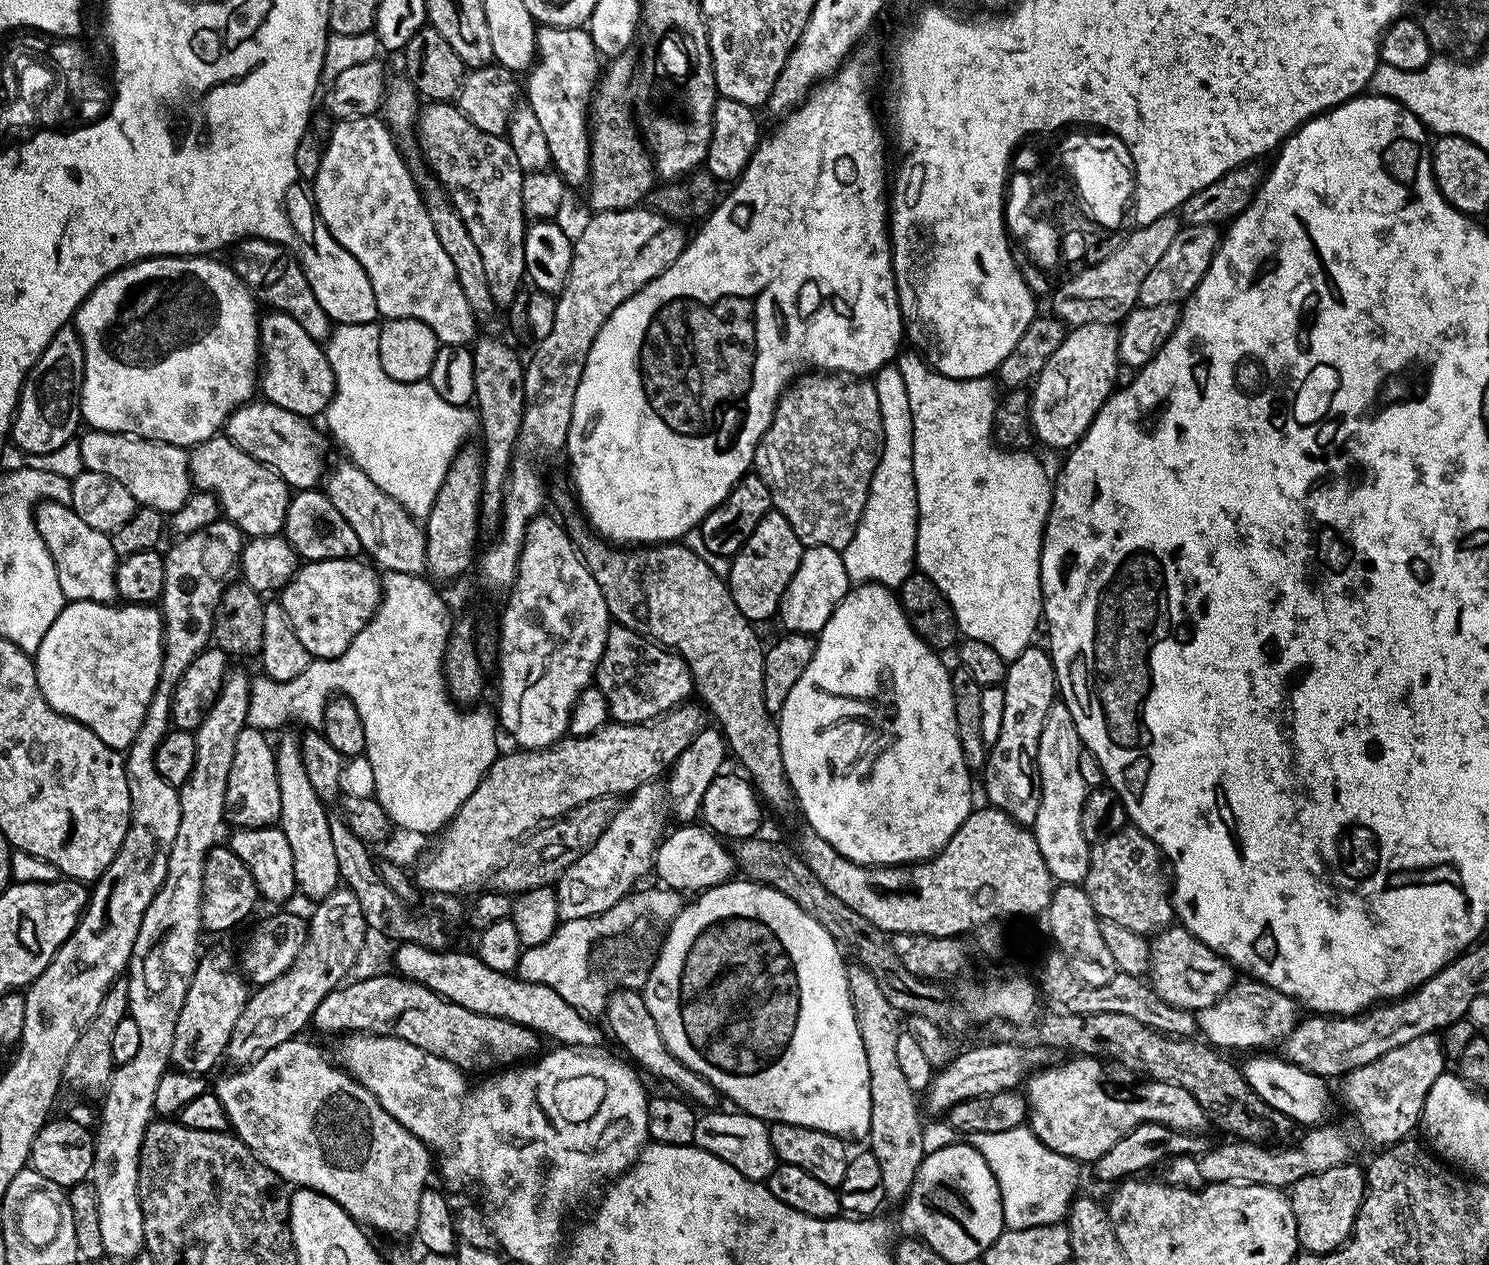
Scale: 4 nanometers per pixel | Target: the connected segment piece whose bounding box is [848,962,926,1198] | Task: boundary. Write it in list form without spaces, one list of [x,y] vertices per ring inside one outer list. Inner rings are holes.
[[[859,962],[848,964],[848,985],[850,986],[850,996],[856,1014],[858,1028],[862,1034],[862,1044],[866,1050],[866,1064],[870,1066],[870,1098],[872,1106],[870,1108],[870,1130],[866,1140],[870,1142],[870,1151],[874,1158],[878,1158],[878,1164],[882,1166],[882,1184],[884,1186],[885,1197],[903,1198],[911,1192],[918,1170],[922,1166],[926,1155],[924,1148],[924,1124],[920,1121],[922,1108],[918,1103],[918,1093],[910,1090],[906,1082],[906,1073],[902,1071],[902,1066],[898,1063],[898,1038],[902,1031],[901,1013],[890,1006],[890,1001],[886,999],[886,994],[882,994],[882,986],[878,986],[878,978],[870,974]]]

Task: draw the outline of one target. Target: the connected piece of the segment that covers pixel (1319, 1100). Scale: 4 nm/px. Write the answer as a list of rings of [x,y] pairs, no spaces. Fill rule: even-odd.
[[[1252,1054],[1245,1064],[1242,1064],[1242,1071],[1246,1082],[1254,1090],[1254,1094],[1258,1094],[1258,1098],[1262,1098],[1262,1102],[1266,1102],[1270,1106],[1274,1106],[1274,1110],[1278,1110],[1282,1114],[1286,1114],[1286,1118],[1292,1120],[1293,1125],[1300,1126],[1320,1126],[1329,1119],[1328,1111],[1332,1108],[1332,1096],[1334,1100],[1334,1092],[1328,1089],[1329,1081],[1323,1076],[1316,1076],[1313,1072],[1307,1072],[1306,1069],[1298,1067],[1296,1064],[1290,1064],[1287,1060],[1277,1056],[1264,1056],[1268,1054]]]

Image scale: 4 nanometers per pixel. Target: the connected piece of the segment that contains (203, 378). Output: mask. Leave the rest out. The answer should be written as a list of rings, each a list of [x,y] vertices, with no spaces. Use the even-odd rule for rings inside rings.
[[[151,256],[149,260],[139,260],[136,264],[127,264],[124,268],[119,268],[114,274],[110,274],[104,279],[94,291],[80,303],[80,309],[74,317],[74,327],[77,336],[80,338],[80,345],[84,348],[84,379],[80,381],[80,414],[83,423],[89,429],[98,432],[120,432],[123,436],[141,436],[143,440],[161,440],[167,444],[177,444],[180,448],[191,449],[193,444],[206,442],[210,437],[217,435],[227,425],[228,417],[242,405],[249,403],[253,399],[252,395],[258,392],[258,341],[260,338],[261,317],[256,316],[258,301],[253,296],[252,291],[236,277],[235,272],[227,263],[219,264],[216,258],[208,256]]]

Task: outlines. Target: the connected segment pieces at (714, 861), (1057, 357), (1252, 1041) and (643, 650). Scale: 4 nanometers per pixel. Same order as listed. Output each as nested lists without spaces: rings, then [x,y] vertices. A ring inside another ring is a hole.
[[[692,822],[676,826],[680,828],[674,829],[673,832],[671,829],[656,849],[654,872],[655,875],[660,875],[659,883],[681,894],[687,893],[687,888],[717,888],[719,884],[726,884],[733,879],[737,871],[733,853],[727,848],[729,845],[707,827],[695,828],[696,826]]]
[[[1111,323],[1078,324],[1065,335],[1062,346],[1058,346],[1058,350],[1050,354],[1050,362],[1042,366],[1040,375],[1030,388],[1028,409],[1032,419],[1032,434],[1039,443],[1041,440],[1048,448],[1071,450],[1084,437],[1090,422],[1096,417],[1104,401],[1112,395],[1117,383],[1116,371],[1121,371],[1122,368],[1118,354],[1119,341],[1120,333]]]
[[[1248,982],[1252,984],[1235,983],[1230,991],[1222,997],[1218,1002],[1214,1002],[1210,1006],[1199,1009],[1196,1012],[1196,1026],[1199,1035],[1203,1037],[1207,1043],[1211,1044],[1217,1050],[1228,1050],[1224,1048],[1252,1048],[1248,1050],[1264,1050],[1267,1044],[1279,1045],[1288,1039],[1298,1023],[1298,1005],[1291,996],[1282,994],[1276,988],[1272,988],[1268,984],[1259,982]]]
[[[619,626],[609,627],[604,653],[596,663],[594,684],[606,698],[609,717],[618,724],[655,720],[685,703],[694,692],[690,670],[677,652]]]

